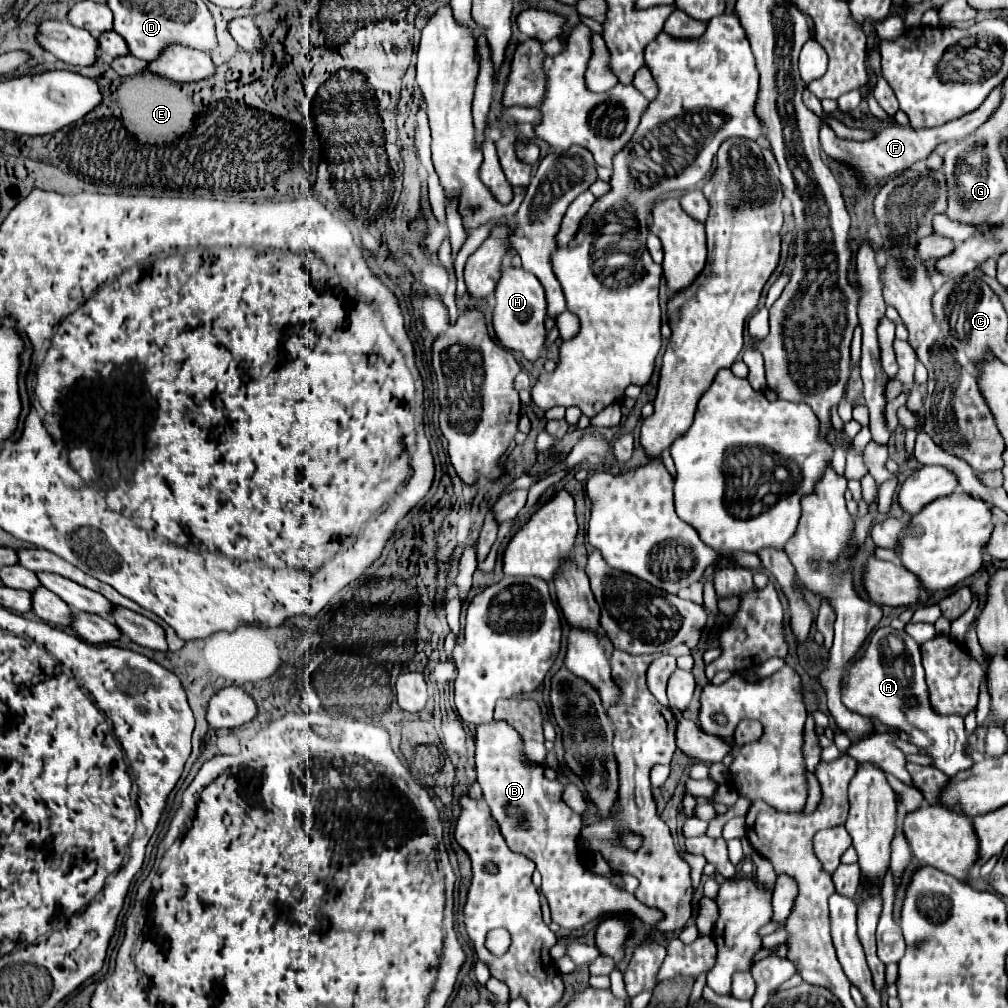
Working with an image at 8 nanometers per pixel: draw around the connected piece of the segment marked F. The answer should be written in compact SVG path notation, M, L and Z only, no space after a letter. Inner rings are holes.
M1002 84L996 86L988 98L982 102L982 106L978 106L976 110L972 110L970 114L964 114L956 120L950 120L948 124L940 126L940 128L920 128L920 130L912 130L912 128L904 128L898 124L890 124L884 126L884 130L870 142L852 142L852 140L842 140L838 138L826 124L820 126L820 146L824 150L824 154L828 154L834 160L840 160L848 166L852 166L854 170L858 170L864 178L864 182L868 186L876 184L878 180L886 178L888 174L894 174L898 170L906 170L910 168L914 162L918 160L926 160L926 156L938 148L938 144L944 142L956 142L964 136L968 136L970 132L978 130L984 122L988 122L988 118L992 116L992 110L996 110L996 106L1000 104L1000 94L1002 94Z

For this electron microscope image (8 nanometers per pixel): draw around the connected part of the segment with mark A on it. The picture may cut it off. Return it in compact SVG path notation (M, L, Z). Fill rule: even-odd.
M884 626L870 634L866 652L850 664L842 678L840 696L848 710L874 718L890 730L908 734L908 742L926 752L932 758L932 766L946 776L954 776L974 764L966 752L968 736L962 716L942 716L932 710L924 668L920 664L920 646L904 630Z

